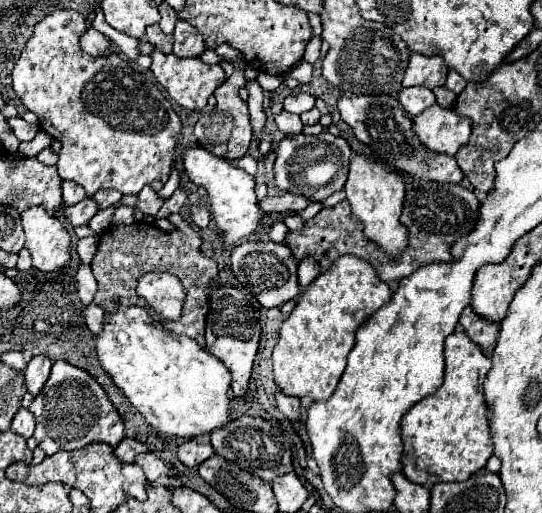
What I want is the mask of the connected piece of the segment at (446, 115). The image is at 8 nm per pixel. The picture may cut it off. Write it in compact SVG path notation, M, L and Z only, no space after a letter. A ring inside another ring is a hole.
M434 104L412 118L412 130L428 150L454 156L456 150L470 138L472 122L458 116L454 110Z

